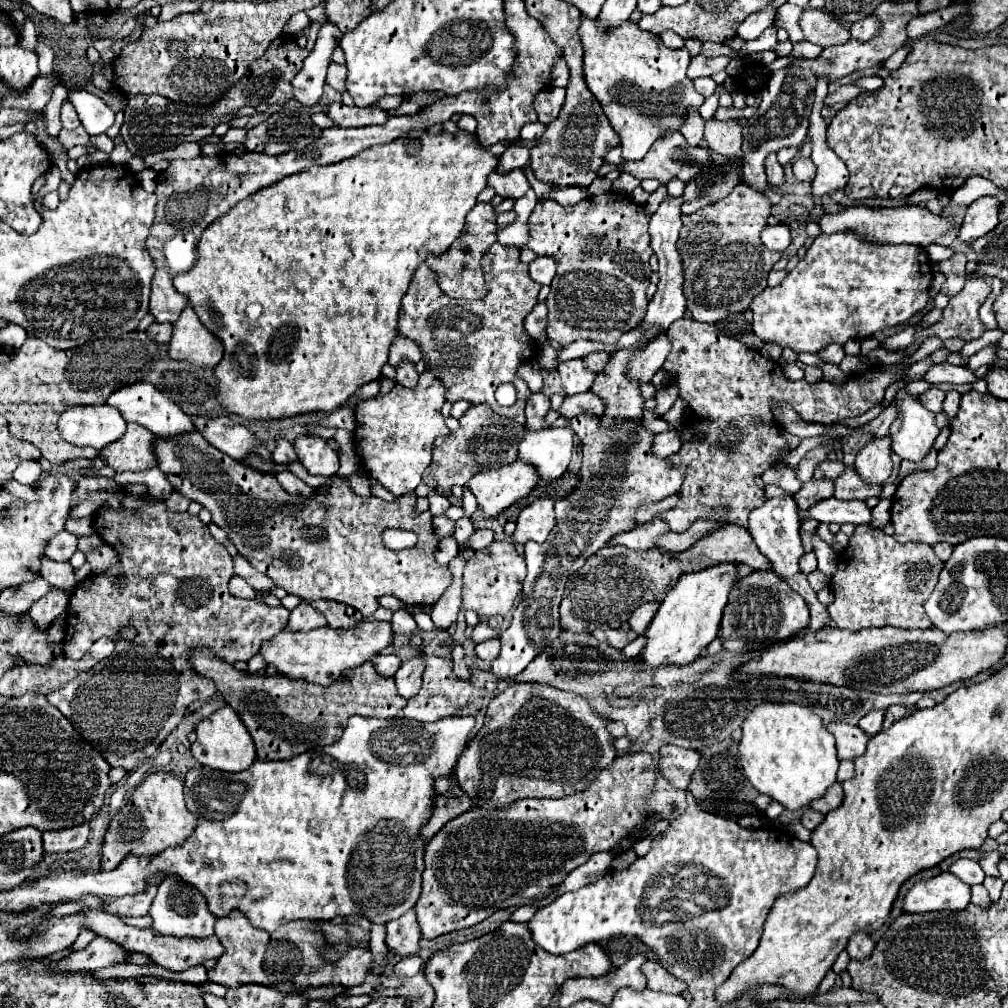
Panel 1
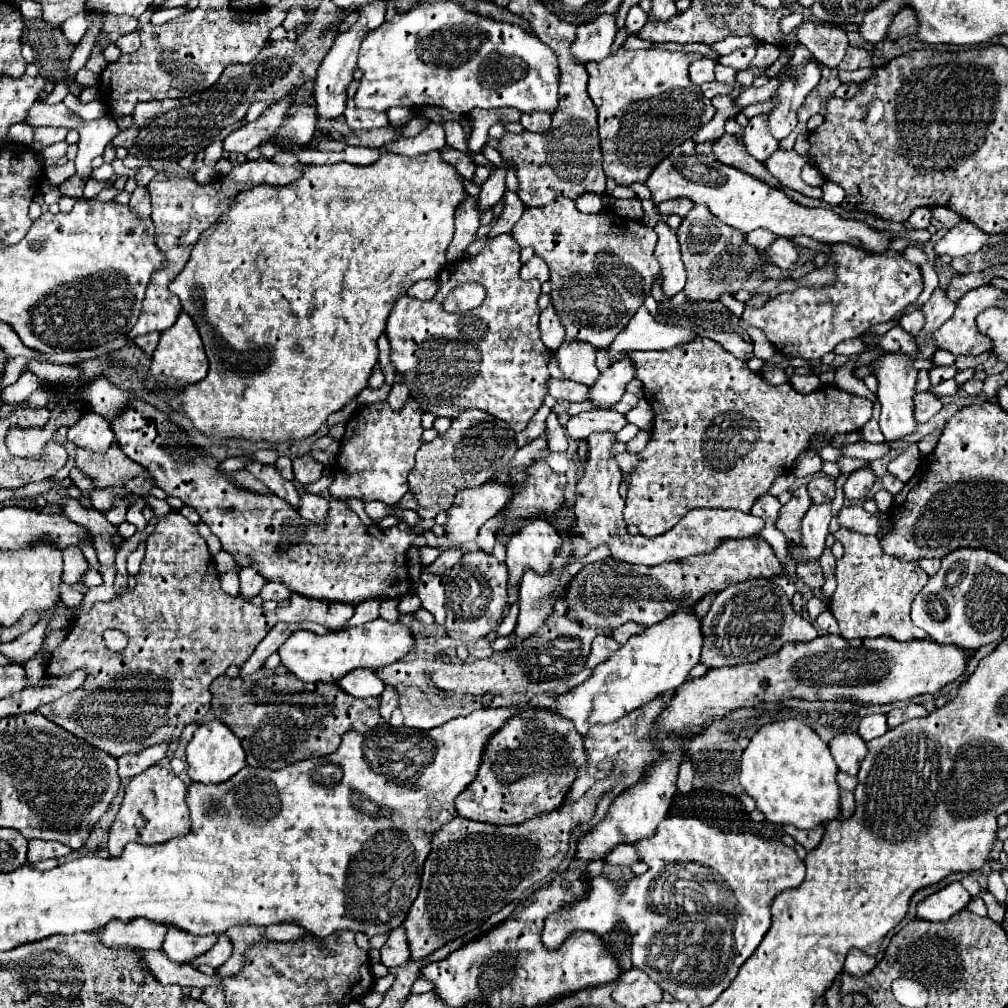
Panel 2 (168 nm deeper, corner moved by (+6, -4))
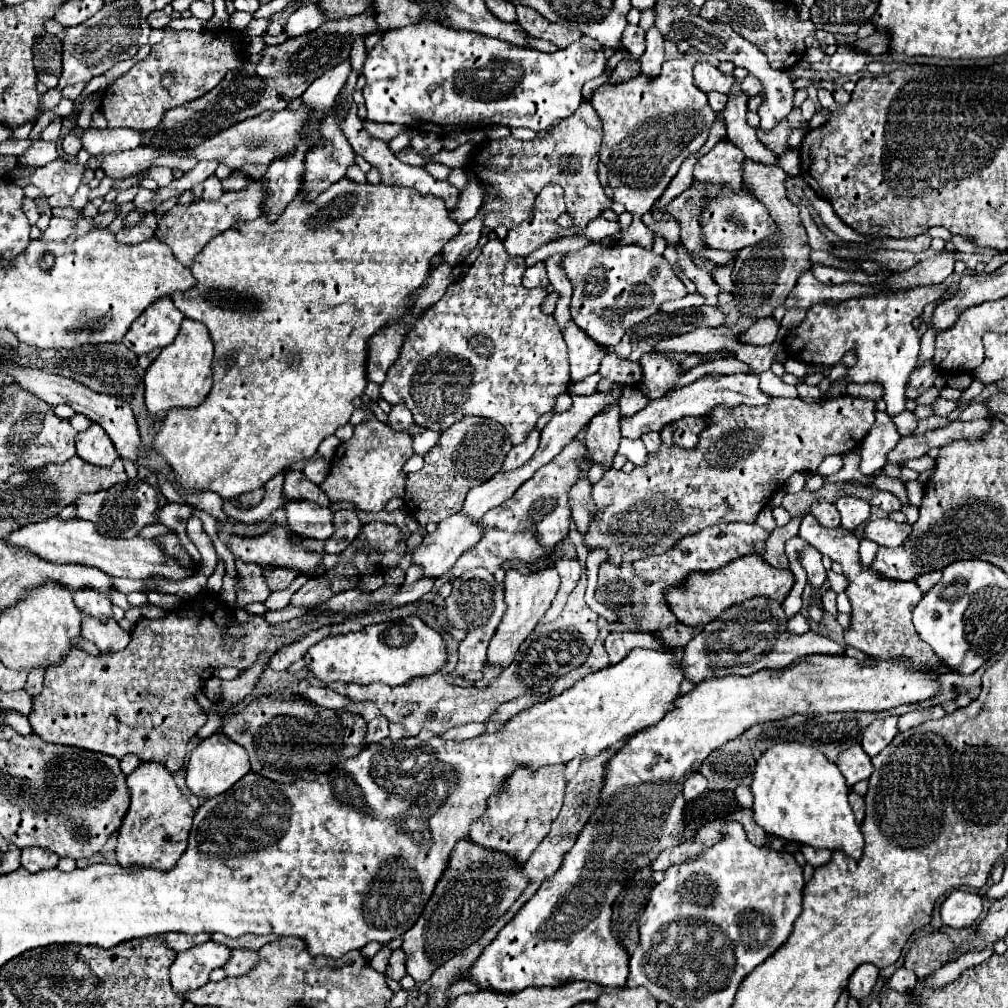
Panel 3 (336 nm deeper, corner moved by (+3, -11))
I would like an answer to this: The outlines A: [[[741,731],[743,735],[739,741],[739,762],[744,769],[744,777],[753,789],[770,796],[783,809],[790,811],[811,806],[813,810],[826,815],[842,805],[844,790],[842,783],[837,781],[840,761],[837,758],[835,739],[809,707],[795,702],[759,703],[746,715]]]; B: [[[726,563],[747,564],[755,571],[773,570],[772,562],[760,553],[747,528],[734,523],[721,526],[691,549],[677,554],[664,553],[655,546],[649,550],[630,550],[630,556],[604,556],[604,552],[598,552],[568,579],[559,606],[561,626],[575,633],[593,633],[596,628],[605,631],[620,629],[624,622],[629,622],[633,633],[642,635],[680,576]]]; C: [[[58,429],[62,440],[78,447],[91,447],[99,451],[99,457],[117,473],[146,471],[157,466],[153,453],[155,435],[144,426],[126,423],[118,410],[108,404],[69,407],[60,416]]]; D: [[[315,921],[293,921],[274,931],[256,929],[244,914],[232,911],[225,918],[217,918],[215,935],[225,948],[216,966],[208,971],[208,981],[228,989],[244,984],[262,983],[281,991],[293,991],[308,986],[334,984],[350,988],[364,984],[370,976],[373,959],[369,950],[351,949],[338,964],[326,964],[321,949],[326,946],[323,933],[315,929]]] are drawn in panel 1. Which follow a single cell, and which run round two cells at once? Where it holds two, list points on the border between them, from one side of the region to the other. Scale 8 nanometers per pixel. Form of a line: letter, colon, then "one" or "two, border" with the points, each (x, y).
A: two, border (836, 780), (821, 797), (809, 805)
B: two, border (658, 605), (654, 601), (642, 603), (634, 610), (627, 619), (628, 621)
C: two, border (127, 423), (123, 434), (118, 439), (107, 443), (99, 451)
D: one

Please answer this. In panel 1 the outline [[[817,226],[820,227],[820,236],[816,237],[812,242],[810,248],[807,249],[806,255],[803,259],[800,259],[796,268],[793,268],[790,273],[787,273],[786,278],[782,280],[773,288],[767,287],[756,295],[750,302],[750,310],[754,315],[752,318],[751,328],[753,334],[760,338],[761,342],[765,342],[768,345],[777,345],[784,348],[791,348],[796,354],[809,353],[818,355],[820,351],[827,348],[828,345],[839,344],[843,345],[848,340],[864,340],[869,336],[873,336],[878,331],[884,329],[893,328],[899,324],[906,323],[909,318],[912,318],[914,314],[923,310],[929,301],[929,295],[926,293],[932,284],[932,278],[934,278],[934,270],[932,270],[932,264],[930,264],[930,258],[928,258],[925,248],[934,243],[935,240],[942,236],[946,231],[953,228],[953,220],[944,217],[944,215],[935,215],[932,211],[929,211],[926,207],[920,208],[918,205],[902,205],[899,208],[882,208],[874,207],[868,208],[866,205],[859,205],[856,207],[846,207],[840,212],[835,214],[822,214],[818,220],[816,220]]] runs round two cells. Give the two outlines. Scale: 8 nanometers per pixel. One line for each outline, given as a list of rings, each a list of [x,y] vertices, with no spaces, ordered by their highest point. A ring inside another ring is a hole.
[[[866,205],[846,207],[835,214],[822,214],[816,220],[824,234],[855,233],[865,244],[871,245],[904,245],[912,244],[927,248],[946,231],[953,228],[953,220],[944,215],[935,215],[926,207],[902,205],[899,208],[868,208]]]
[[[835,233],[835,234],[820,234],[812,242],[810,248],[807,249],[806,255],[800,259],[796,268],[793,268],[790,273],[787,273],[786,278],[773,288],[767,287],[756,295],[750,302],[750,310],[754,315],[752,318],[751,328],[753,334],[760,338],[761,342],[768,345],[777,345],[784,348],[791,348],[796,354],[809,353],[818,355],[820,351],[827,348],[828,345],[839,344],[843,345],[848,340],[864,340],[869,336],[873,336],[878,331],[893,328],[899,324],[906,323],[914,314],[923,310],[929,301],[929,295],[926,293],[932,284],[934,278],[934,270],[930,264],[927,251],[922,246],[912,244],[904,245],[871,245],[865,244],[855,233]]]

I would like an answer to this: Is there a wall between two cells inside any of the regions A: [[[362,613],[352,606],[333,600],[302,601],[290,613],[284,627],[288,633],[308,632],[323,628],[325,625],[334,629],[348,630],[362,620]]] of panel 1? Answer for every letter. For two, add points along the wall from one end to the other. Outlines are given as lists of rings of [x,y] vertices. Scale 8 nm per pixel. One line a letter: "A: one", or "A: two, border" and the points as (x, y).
A: two, border (304, 603), (308, 603), (318, 611), (327, 624)

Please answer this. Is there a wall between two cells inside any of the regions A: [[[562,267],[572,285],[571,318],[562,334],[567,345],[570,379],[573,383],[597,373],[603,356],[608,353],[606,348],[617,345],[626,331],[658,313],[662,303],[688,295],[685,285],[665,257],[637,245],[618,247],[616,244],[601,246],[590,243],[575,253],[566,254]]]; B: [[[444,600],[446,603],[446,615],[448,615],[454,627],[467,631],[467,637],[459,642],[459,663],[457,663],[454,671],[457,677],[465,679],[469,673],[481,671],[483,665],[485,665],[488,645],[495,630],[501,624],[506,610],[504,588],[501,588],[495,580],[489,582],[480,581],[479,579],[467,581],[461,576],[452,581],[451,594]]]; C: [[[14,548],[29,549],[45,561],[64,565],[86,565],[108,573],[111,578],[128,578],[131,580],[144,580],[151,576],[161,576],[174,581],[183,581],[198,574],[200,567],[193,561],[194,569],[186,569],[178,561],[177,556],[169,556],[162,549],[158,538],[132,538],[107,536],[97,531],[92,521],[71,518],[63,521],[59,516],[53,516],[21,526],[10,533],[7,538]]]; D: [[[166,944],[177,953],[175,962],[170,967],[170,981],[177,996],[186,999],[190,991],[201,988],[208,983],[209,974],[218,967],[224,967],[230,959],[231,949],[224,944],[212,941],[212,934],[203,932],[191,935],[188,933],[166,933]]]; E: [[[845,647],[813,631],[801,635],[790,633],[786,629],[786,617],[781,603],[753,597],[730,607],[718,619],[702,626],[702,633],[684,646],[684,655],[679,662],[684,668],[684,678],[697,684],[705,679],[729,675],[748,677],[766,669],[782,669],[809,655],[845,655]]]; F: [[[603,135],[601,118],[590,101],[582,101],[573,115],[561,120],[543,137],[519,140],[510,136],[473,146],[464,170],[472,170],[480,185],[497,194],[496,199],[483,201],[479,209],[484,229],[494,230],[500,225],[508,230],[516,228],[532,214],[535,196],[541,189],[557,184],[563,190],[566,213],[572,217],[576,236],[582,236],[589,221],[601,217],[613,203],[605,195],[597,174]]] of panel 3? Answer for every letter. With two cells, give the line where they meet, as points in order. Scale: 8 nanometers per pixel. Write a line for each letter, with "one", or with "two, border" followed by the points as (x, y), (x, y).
A: two, border (570, 320), (580, 326), (605, 348)
B: one
C: one
D: two, border (211, 940), (181, 950), (177, 954)
E: one
F: one

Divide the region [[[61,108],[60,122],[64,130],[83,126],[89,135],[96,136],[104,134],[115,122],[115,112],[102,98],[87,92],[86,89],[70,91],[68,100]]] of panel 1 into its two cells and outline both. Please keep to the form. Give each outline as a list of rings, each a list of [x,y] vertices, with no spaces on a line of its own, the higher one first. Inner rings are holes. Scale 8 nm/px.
[[[86,89],[70,91],[67,101],[72,103],[81,126],[89,135],[104,134],[115,122],[115,112],[106,105],[102,98],[87,92]]]
[[[65,101],[61,108],[60,122],[62,124],[62,129],[74,130],[74,128],[81,126],[81,122],[79,118],[77,118],[77,114],[74,111],[70,101]]]

